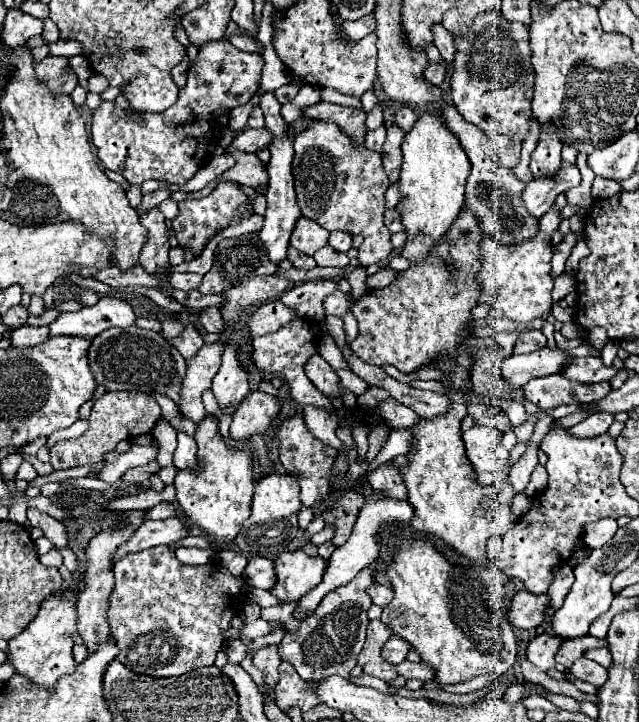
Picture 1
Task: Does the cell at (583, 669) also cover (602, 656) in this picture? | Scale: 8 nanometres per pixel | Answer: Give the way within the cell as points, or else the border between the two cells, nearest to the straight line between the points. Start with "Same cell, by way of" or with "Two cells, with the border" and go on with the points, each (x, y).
Two cells, with the border (584, 657), (589, 658), (590, 660), (593, 660), (594, 662), (597, 662), (598, 664), (601, 664), (604, 668), (608, 669)

